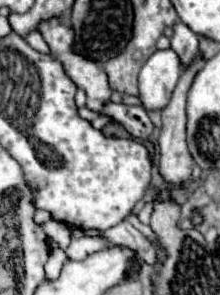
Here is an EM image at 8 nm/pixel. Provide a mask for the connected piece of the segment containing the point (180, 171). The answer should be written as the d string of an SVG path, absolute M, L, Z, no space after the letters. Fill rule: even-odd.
M196 57L184 71L182 71L182 77L172 93L172 99L170 103L162 109L162 131L160 131L160 173L164 175L164 179L170 183L170 185L176 185L176 183L182 183L186 185L190 181L190 173L192 173L192 155L186 147L186 95L188 95L188 89L192 85L192 79L194 75L198 73L198 69L204 65L204 59L202 57Z

